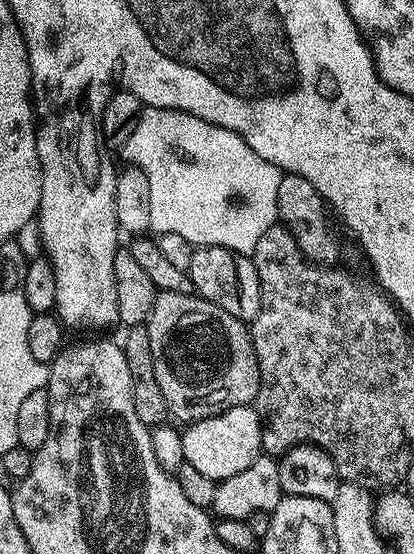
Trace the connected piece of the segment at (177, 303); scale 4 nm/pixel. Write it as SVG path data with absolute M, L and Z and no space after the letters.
M157 292L146 324L150 335L150 355L154 355L154 379L158 379L158 387L162 387L169 414L177 417L177 422L201 421L230 407L252 405L255 402L260 386L260 368L252 346L252 334L245 322L222 311L222 307L195 292Z

